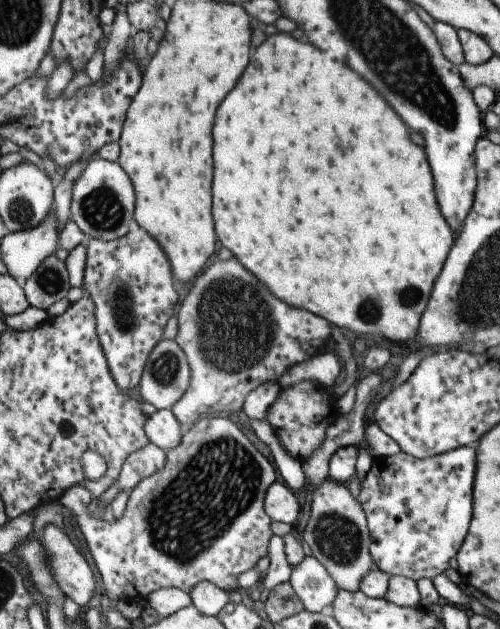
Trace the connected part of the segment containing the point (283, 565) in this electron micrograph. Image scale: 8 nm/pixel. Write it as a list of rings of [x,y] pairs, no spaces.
[[[271,535],[266,552],[268,558],[267,570],[261,575],[264,592],[269,592],[274,586],[287,582],[292,566],[287,562],[284,542],[280,536]]]

